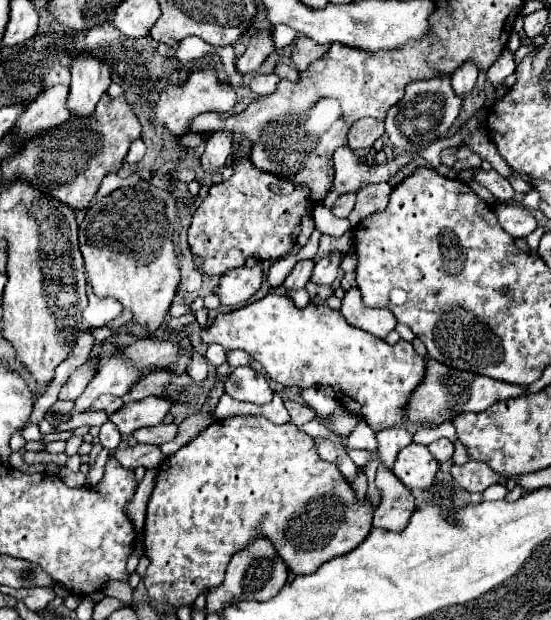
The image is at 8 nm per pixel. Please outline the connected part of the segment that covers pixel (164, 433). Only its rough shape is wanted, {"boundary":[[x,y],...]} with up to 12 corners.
{"boundary":[[176,424],[140,428],[140,444],[164,444],[176,436]]}

